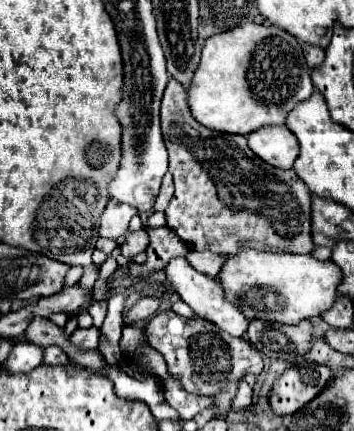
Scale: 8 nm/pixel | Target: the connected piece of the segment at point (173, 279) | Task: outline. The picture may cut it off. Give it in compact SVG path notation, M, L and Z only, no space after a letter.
M173 257L167 265L165 265L165 283L169 287L175 289L175 293L181 295L181 299L195 311L197 317L201 319L209 319L213 325L217 325L219 329L231 333L233 337L243 337L245 331L247 331L247 317L233 305L233 303L227 303L221 295L221 287L207 275L203 273L197 273L193 267L189 267L187 259L185 257Z

